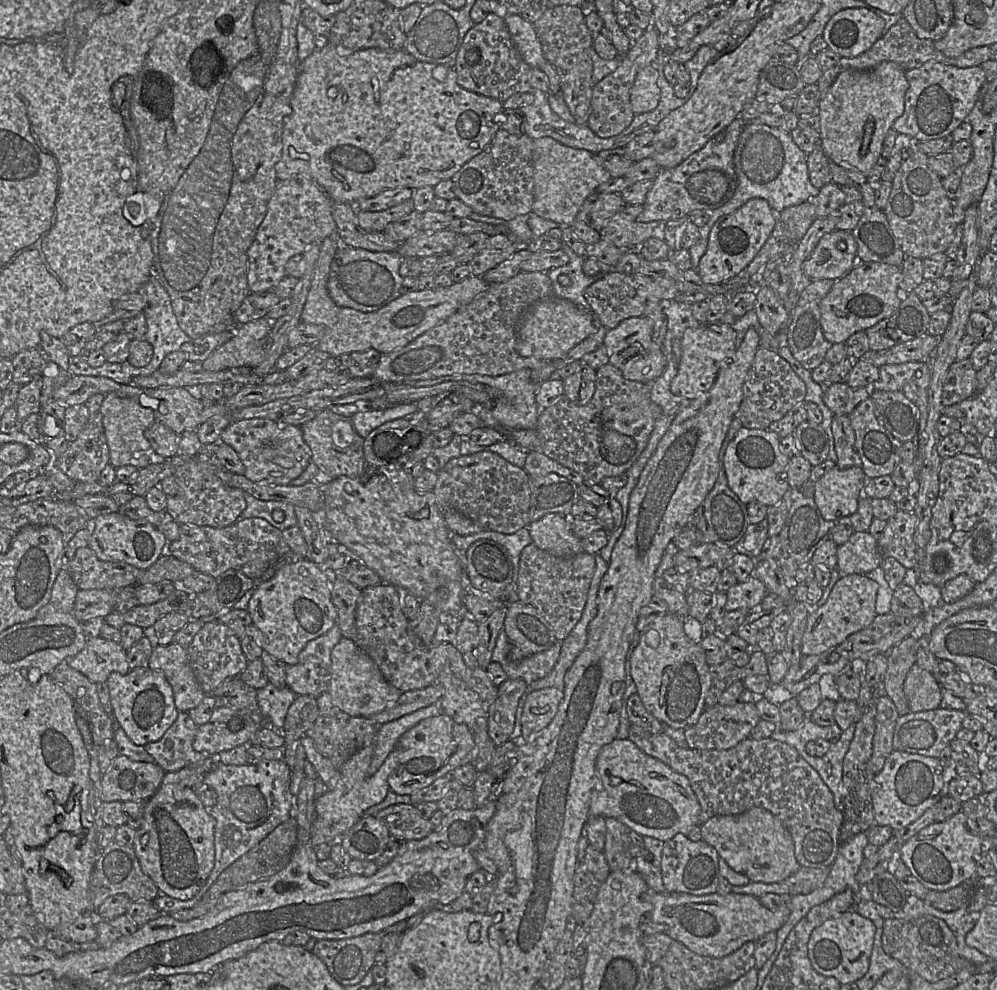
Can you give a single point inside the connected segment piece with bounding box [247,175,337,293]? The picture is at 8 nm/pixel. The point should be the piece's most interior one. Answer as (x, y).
(299, 213)

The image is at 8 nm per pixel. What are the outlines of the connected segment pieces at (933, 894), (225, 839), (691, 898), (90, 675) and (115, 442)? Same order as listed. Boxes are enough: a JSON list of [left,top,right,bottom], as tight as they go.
[[924,873,980,912],[153,760,294,914],[650,892,791,958],[65,637,130,683],[101,393,155,468]]

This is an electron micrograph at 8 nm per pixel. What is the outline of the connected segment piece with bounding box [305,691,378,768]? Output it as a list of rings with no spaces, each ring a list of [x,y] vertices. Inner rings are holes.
[[[324,692],[316,698],[318,716],[306,736],[313,740],[315,748],[325,757],[329,758],[336,768],[340,768],[361,748],[375,744],[378,727],[365,717],[354,717],[341,711],[333,705],[330,694]]]

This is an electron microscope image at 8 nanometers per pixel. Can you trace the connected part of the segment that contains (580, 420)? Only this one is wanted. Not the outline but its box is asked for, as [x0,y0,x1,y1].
[536,363,661,484]

